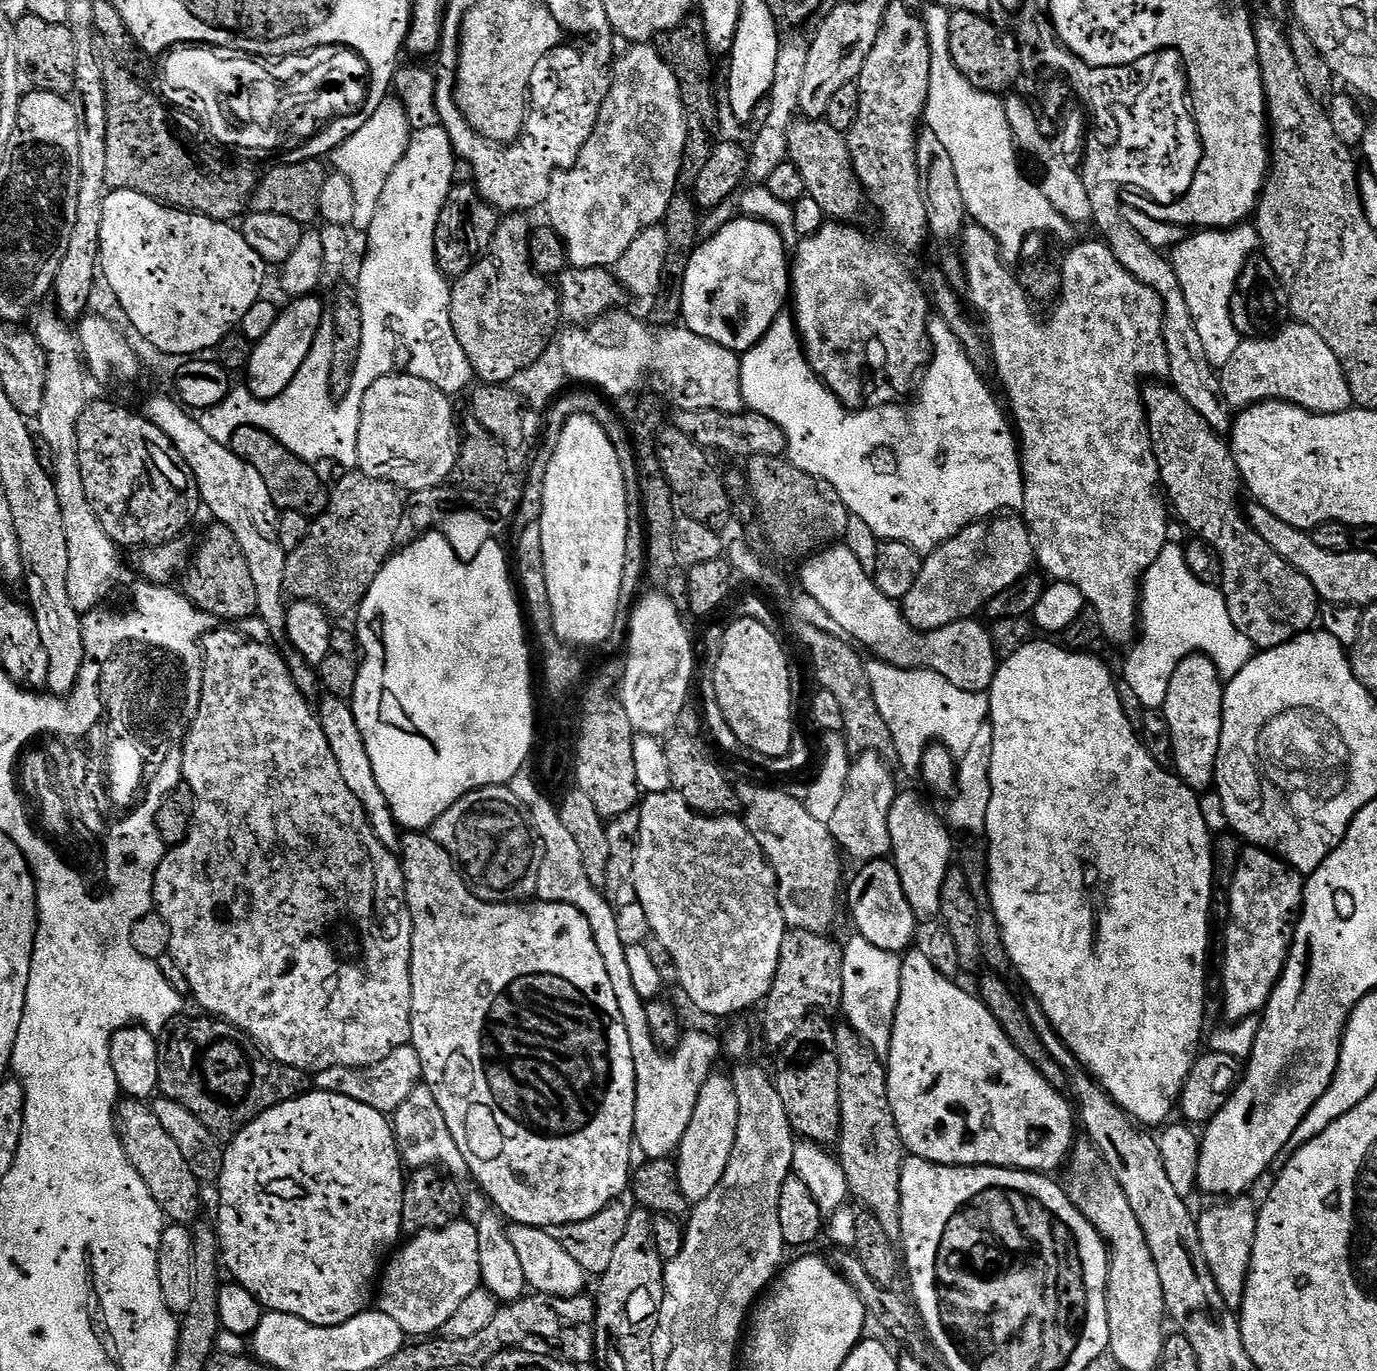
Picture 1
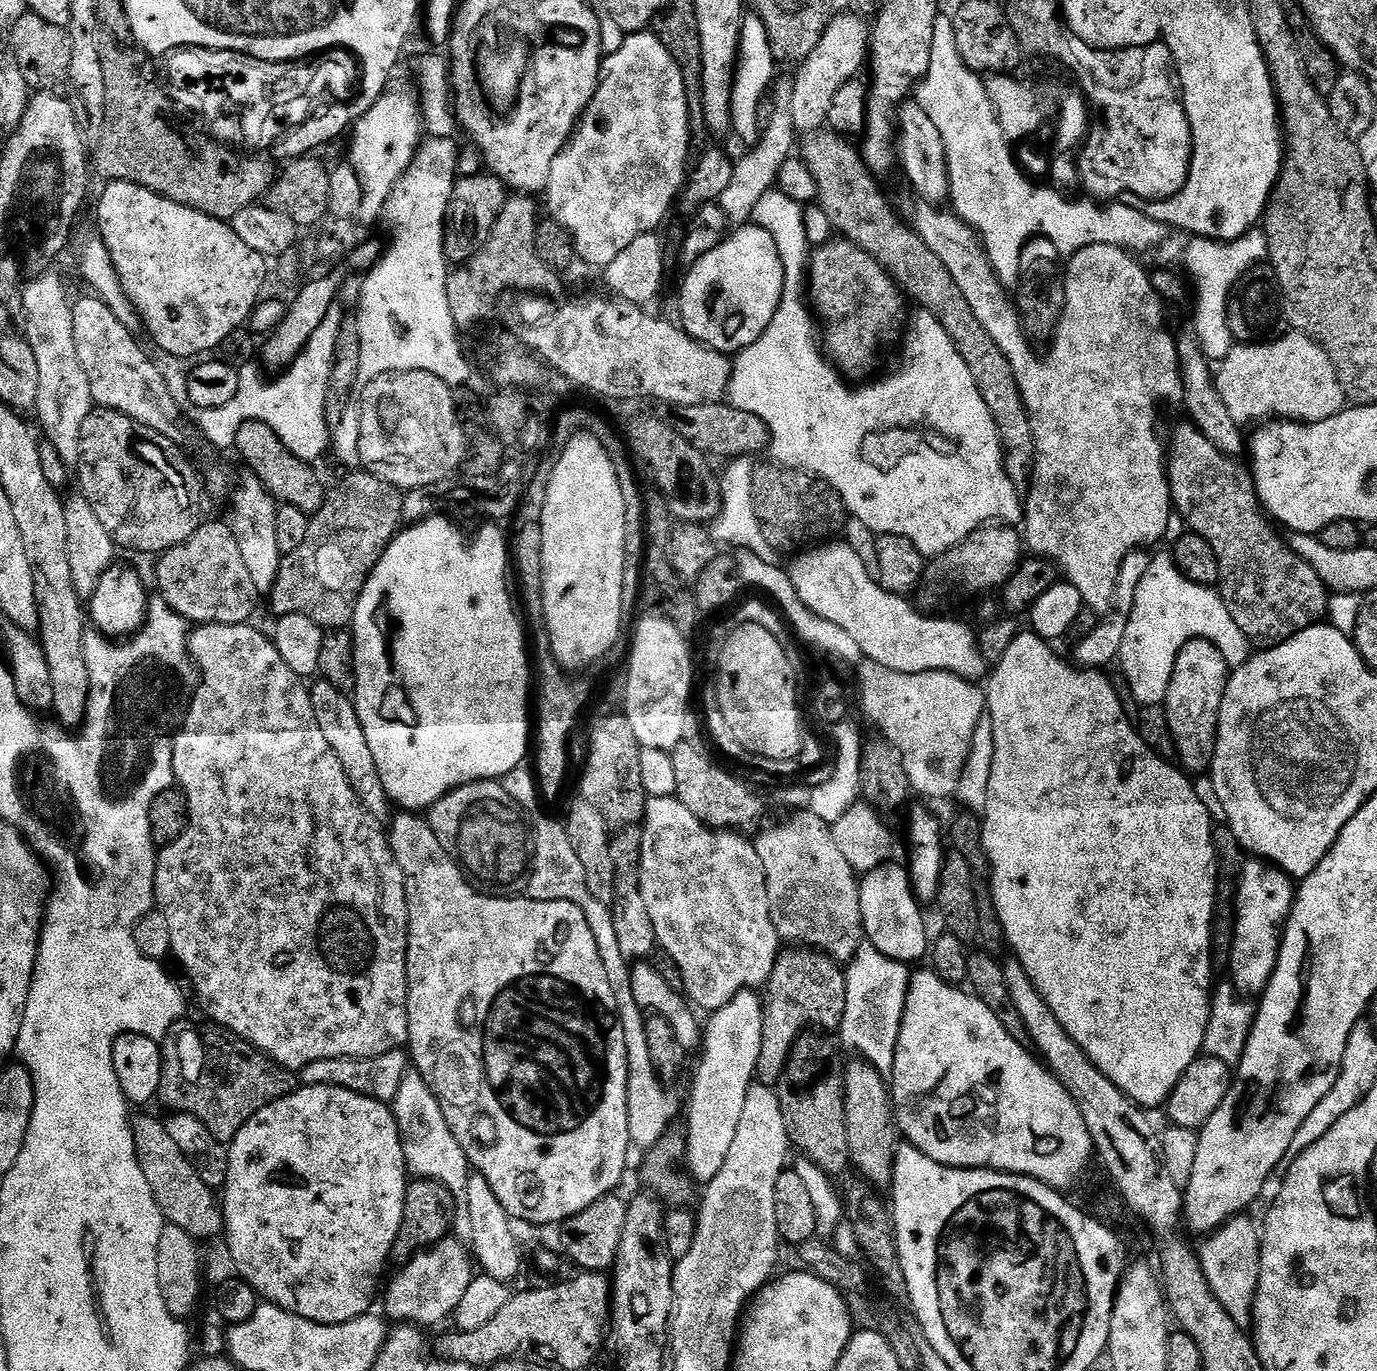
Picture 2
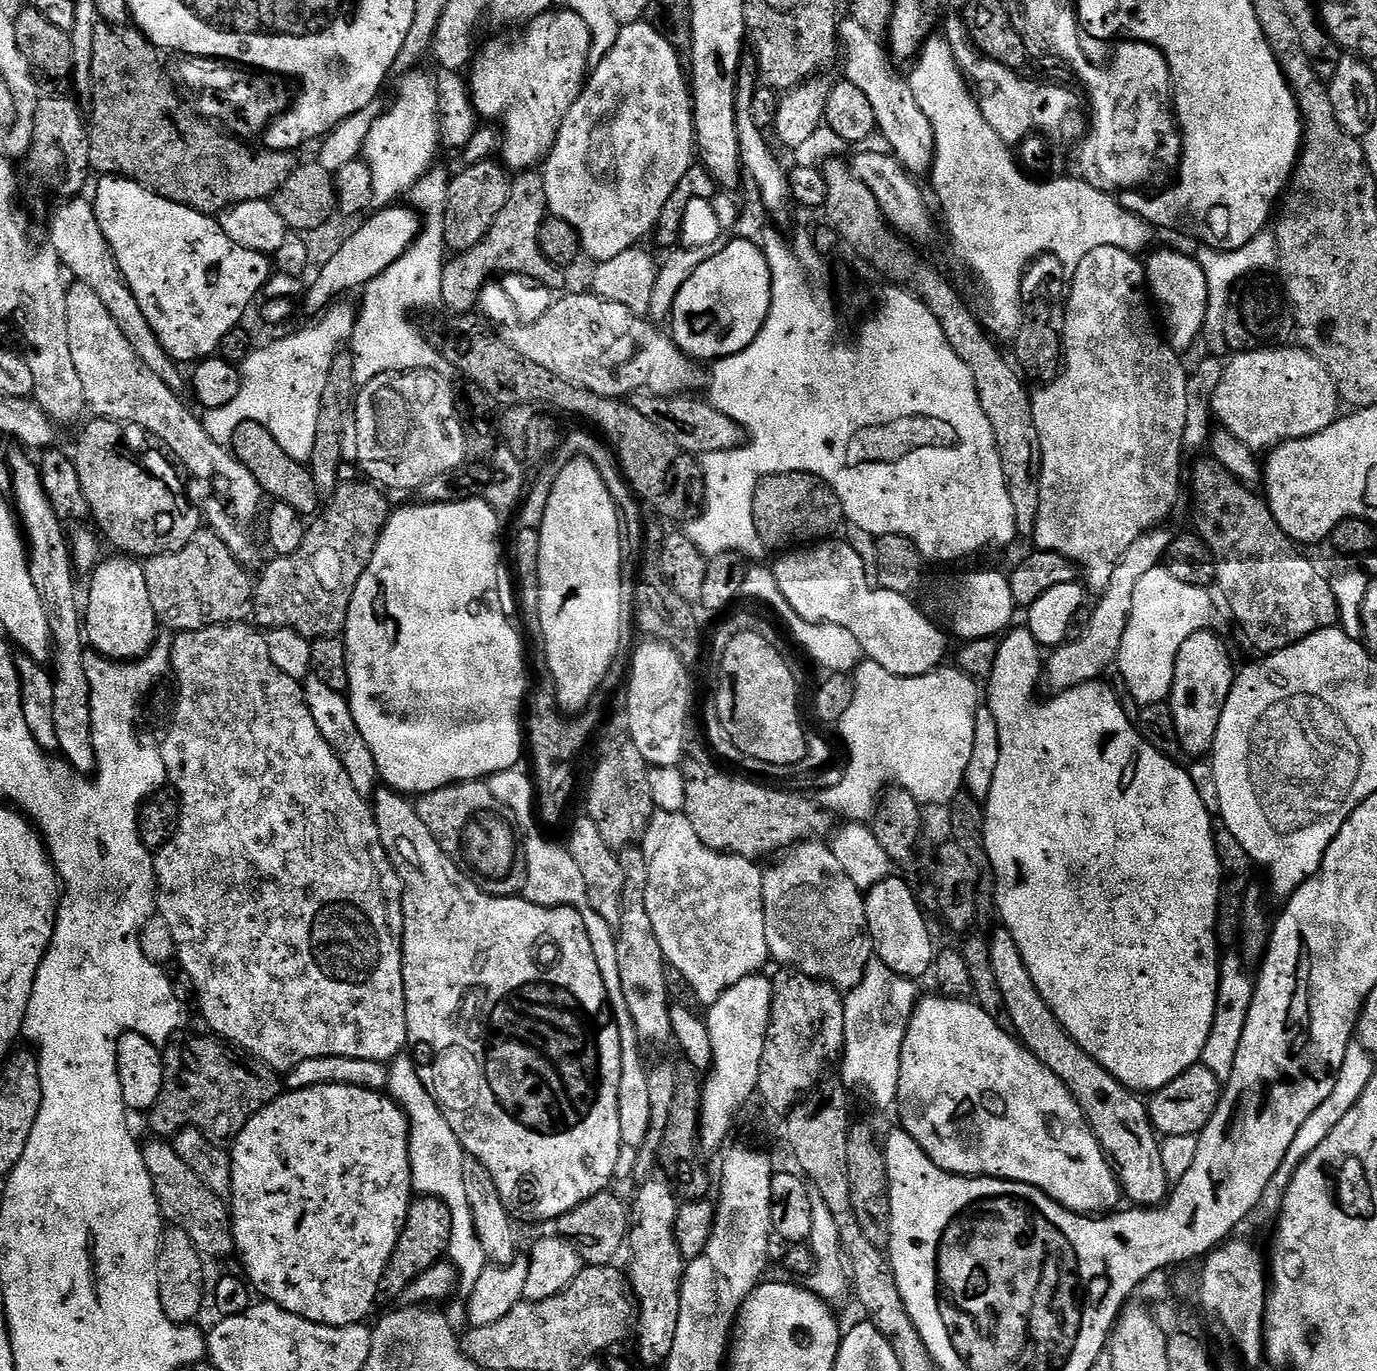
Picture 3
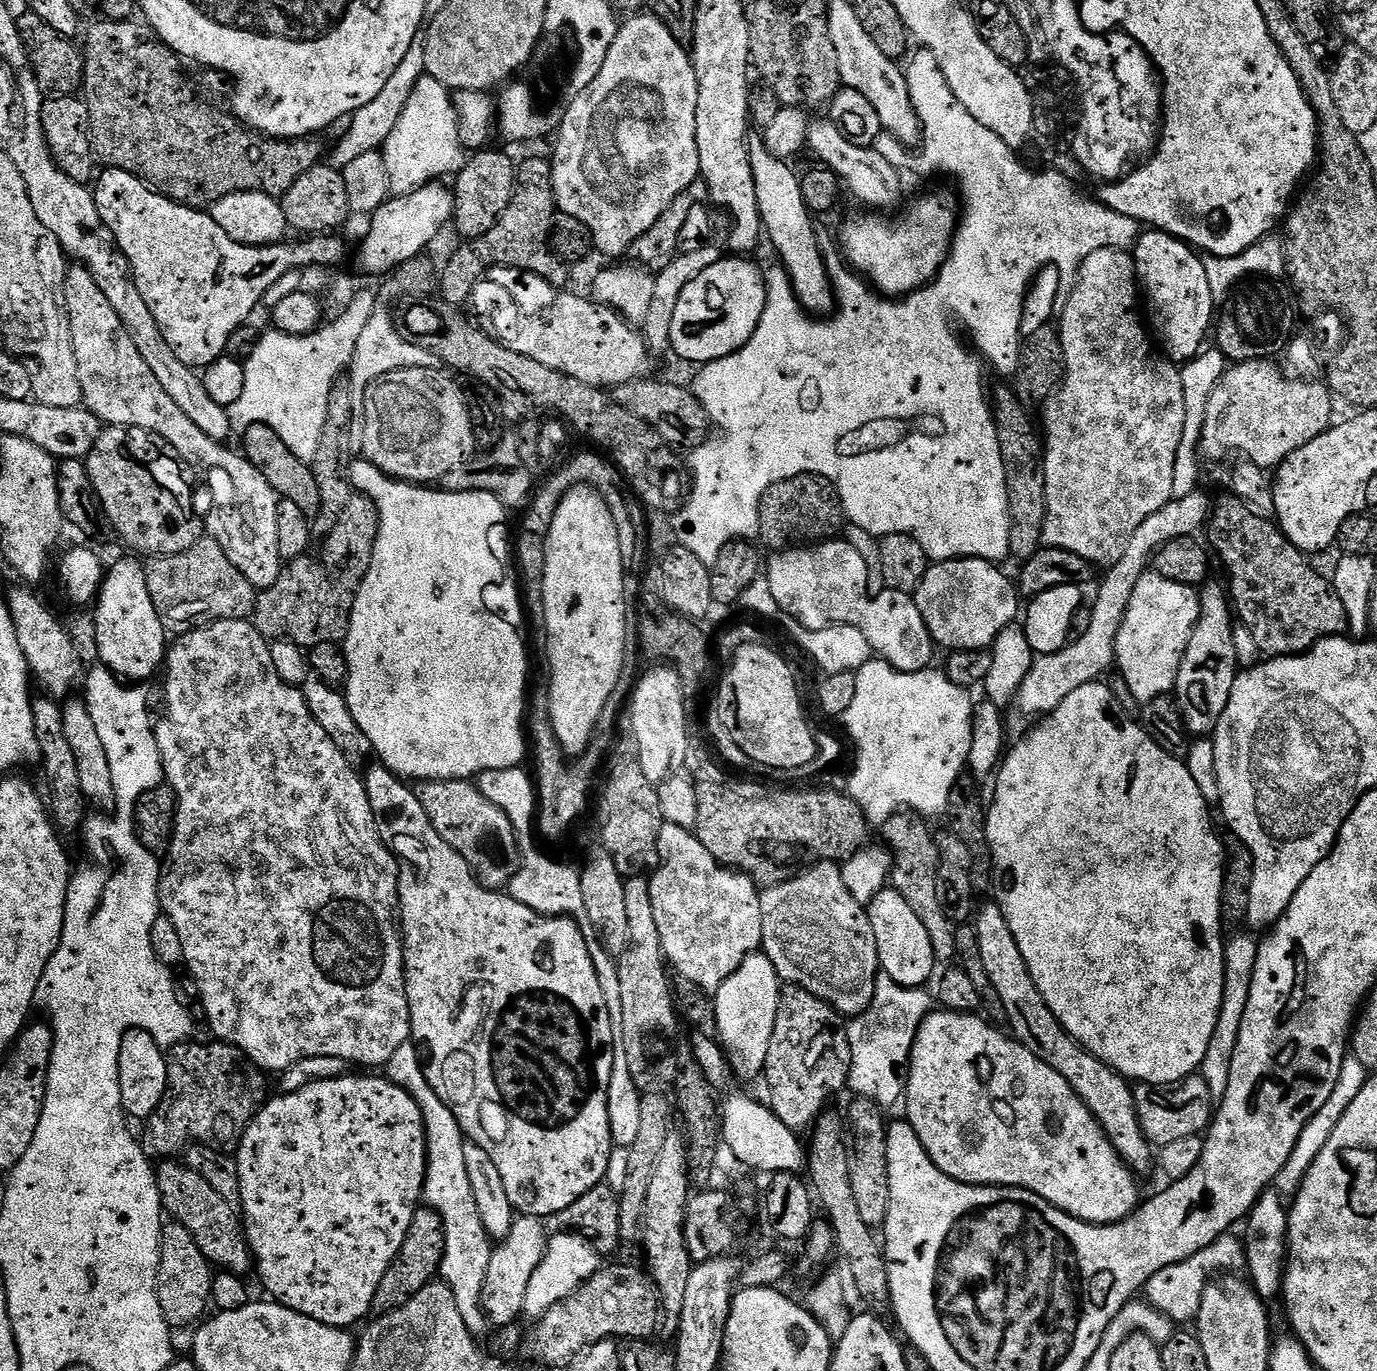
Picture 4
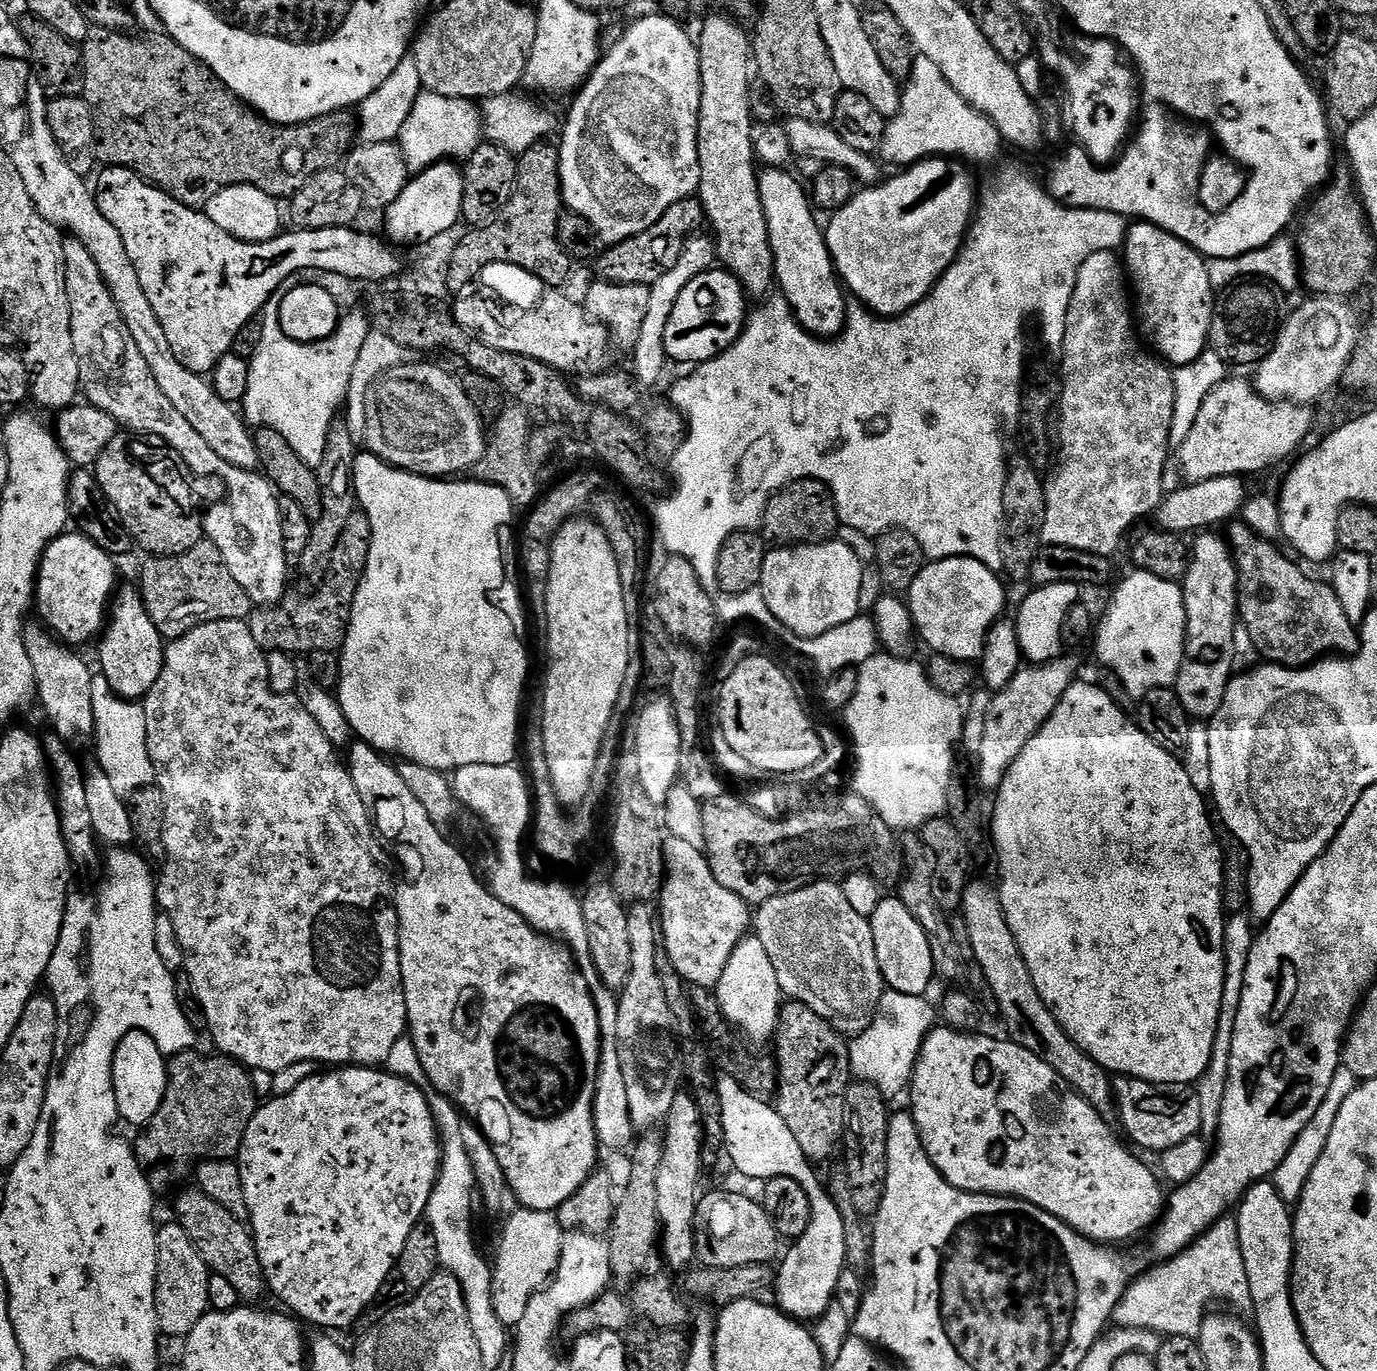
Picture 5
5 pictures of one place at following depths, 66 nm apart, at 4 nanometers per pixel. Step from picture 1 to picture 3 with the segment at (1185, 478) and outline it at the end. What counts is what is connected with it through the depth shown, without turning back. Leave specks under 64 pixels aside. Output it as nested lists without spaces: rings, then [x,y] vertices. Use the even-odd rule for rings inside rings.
[[[1206,458],[1200,460],[1192,468],[1192,504],[1196,509],[1192,512],[1192,520],[1194,531],[1197,536],[1202,538],[1202,542],[1206,542],[1206,546],[1210,546],[1210,554],[1214,554],[1214,562],[1216,563],[1216,582],[1215,587],[1220,588],[1220,592],[1224,595],[1224,600],[1228,603],[1228,608],[1232,611],[1234,619],[1240,623],[1242,631],[1248,635],[1248,640],[1254,647],[1260,651],[1260,654],[1271,654],[1280,652],[1284,648],[1289,648],[1297,644],[1299,640],[1304,640],[1310,634],[1314,634],[1323,628],[1337,627],[1340,619],[1340,611],[1338,610],[1338,602],[1334,598],[1334,590],[1332,589],[1332,581],[1326,575],[1323,576],[1306,557],[1303,556],[1301,549],[1298,547],[1296,541],[1291,540],[1282,530],[1282,526],[1278,526],[1278,522],[1274,518],[1274,514],[1268,508],[1267,499],[1261,498],[1251,488],[1247,488],[1243,482],[1239,481],[1225,466],[1219,464],[1213,458]]]

